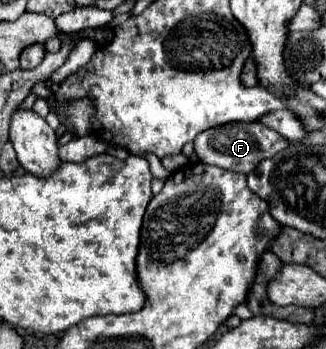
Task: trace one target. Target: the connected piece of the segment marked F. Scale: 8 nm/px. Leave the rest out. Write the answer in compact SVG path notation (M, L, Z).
M251 121L251 123L227 123L227 125L221 125L221 127L207 129L207 131L199 133L199 137L193 141L193 145L195 145L195 153L199 155L201 163L217 165L221 169L247 175L257 167L259 161L275 157L289 143L287 143L285 137L277 135L277 131L265 127L259 121Z

